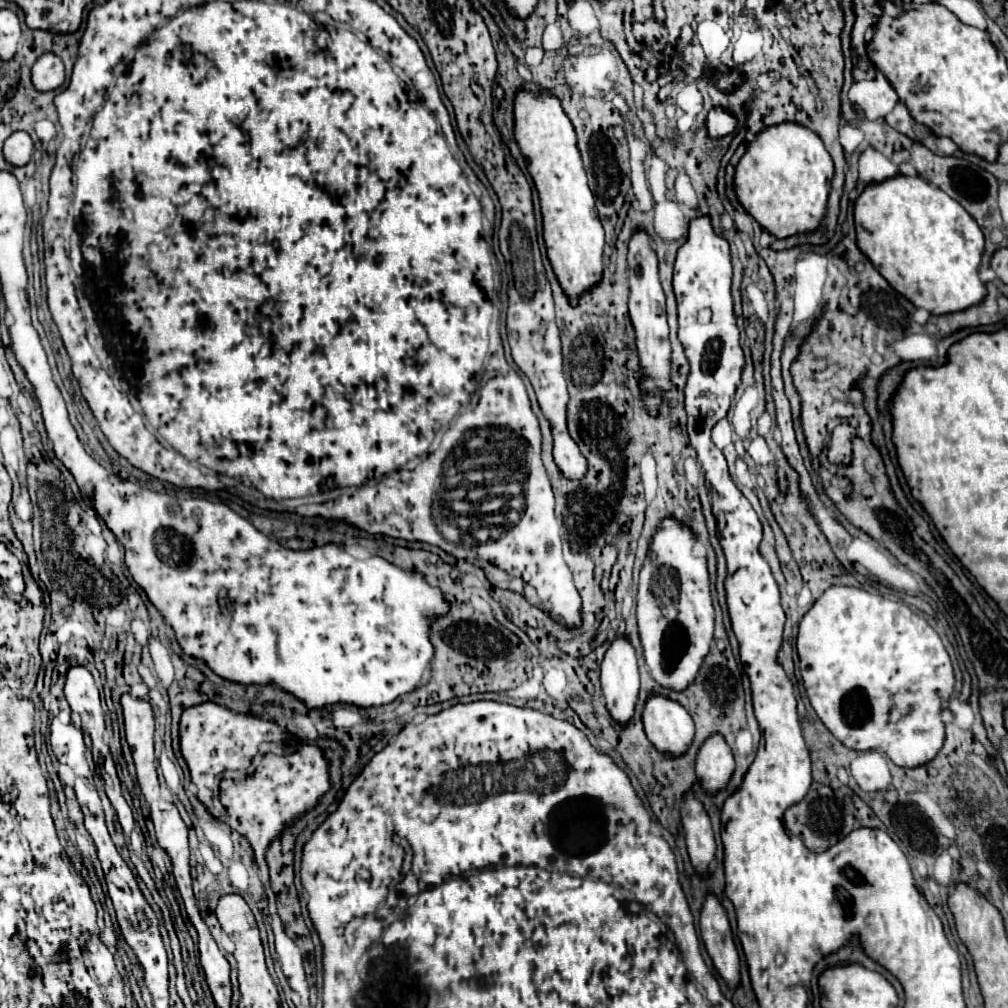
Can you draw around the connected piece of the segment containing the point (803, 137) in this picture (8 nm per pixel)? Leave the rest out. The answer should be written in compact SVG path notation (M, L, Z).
M780 123L764 129L736 165L734 185L742 207L774 237L816 231L826 215L834 163L822 139L804 125Z

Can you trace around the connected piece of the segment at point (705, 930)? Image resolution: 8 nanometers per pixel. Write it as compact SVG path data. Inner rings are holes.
M708 895L700 911L700 935L718 973L730 987L740 983L740 961L726 911L716 895Z

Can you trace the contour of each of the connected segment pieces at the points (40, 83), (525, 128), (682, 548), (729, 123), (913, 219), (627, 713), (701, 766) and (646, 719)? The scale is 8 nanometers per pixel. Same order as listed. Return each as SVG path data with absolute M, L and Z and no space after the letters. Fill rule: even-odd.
M44 53L32 67L32 83L38 91L52 91L64 83L64 63L54 53Z
M520 87L514 97L514 137L526 159L528 173L540 195L544 219L544 243L548 259L562 285L574 301L602 277L602 255L592 229L602 229L594 195L584 173L576 131L558 97L548 89Z
M664 517L652 535L638 581L636 615L646 665L656 683L676 691L686 689L698 675L714 633L708 559L704 555L692 555L696 541L696 531L688 523L676 517Z
M714 107L706 117L706 131L708 131L708 137L714 141L734 133L736 127L738 127L738 117L726 107Z
M906 175L870 185L856 199L854 223L858 247L876 271L916 307L944 315L984 301L986 285L978 277L984 233L968 211L942 189Z
M618 635L602 661L602 693L610 715L626 723L634 715L640 677L636 649L626 635Z
M712 733L706 737L696 759L696 775L700 779L700 785L708 793L716 793L728 783L732 771L734 757L726 739L720 733Z
M648 695L642 711L644 731L650 743L670 755L682 755L694 737L690 713L674 699L662 695Z

